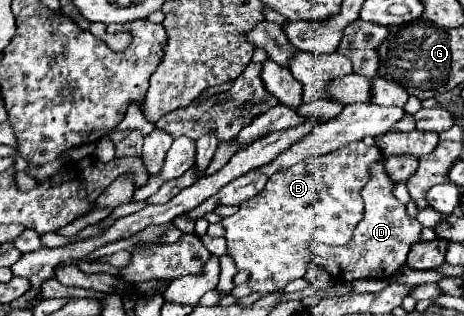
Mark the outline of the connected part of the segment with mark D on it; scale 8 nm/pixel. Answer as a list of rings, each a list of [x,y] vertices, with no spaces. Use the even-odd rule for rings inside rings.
[[[384,158],[370,166],[370,180],[362,190],[362,198],[366,204],[366,212],[362,222],[356,226],[354,238],[344,246],[326,246],[326,244],[310,244],[312,264],[328,270],[334,280],[352,282],[358,278],[390,278],[404,264],[412,244],[420,242],[422,224],[418,220],[408,218],[406,208],[392,194],[394,182],[386,176]]]

